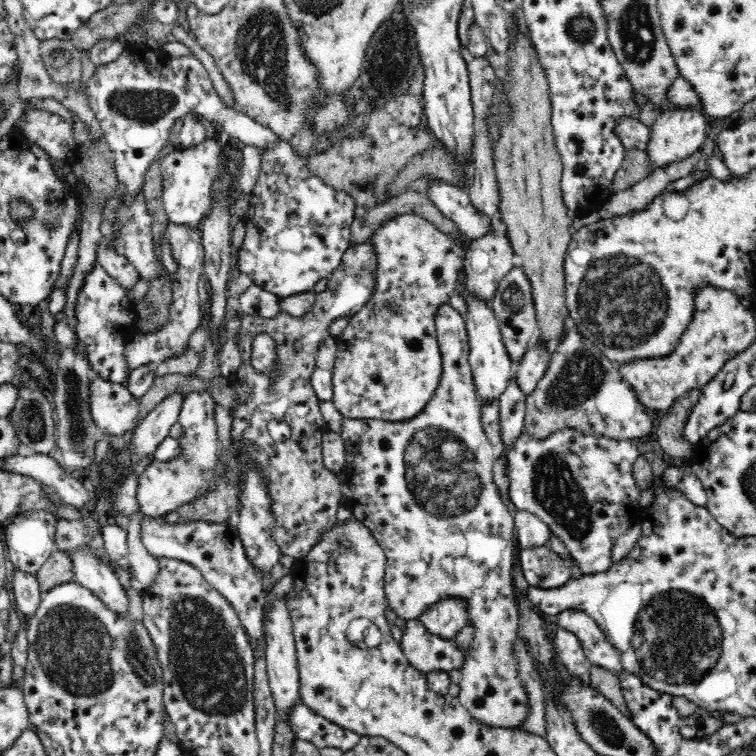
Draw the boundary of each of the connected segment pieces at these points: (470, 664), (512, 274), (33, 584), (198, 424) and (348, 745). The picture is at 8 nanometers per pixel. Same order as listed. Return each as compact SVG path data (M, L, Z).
M450 303L440 306L436 314L436 331L444 372L438 389L422 412L408 421L396 422L342 418L340 436L346 451L342 505L364 522L387 555L385 599L396 617L416 621L444 598L455 598L465 604L468 626L474 634L459 668L460 702L472 718L485 725L518 729L530 718L532 703L515 651L519 644L519 623L511 579L513 546L516 545L513 508L499 495L493 481L492 465L497 449L488 442L481 423L482 404L473 390L464 316Z
M514 267L504 276L500 282L494 300L491 302L491 311L497 322L502 344L505 353L514 366L518 366L522 362L528 344L532 340L532 336L540 332L540 323L538 323L538 315L536 315L536 307L534 306L534 296L532 296L532 284L528 279L527 272L523 268Z
M14 565L12 584L12 592L15 594L13 604L16 605L18 610L26 617L32 618L32 616L36 614L42 593L37 575L24 571Z
M207 391L201 394L188 393L183 398L179 423L184 427L184 436L178 438L182 445L182 454L172 462L160 462L154 459L140 472L140 476L137 476L135 497L139 509L146 516L160 518L207 489L213 472L220 468L220 447L214 408L216 408L216 402Z
M306 704L294 706L290 725L300 740L311 742L316 749L334 748L342 752L354 749L361 734L348 730L338 723L316 713Z

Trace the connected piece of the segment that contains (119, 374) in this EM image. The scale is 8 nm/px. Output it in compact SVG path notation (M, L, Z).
M97 264L94 267L76 302L76 337L87 354L90 375L95 374L106 382L126 386L131 373L126 346L138 334L138 323L135 321L138 312L134 300L128 297L127 290L111 278L102 265Z

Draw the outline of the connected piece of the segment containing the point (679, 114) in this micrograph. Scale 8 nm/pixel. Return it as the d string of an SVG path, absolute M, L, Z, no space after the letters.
M683 107L674 110L662 109L656 122L652 123L650 140L646 146L645 155L650 161L650 167L658 171L687 160L705 144L710 127L711 124L706 122L699 107L693 110Z

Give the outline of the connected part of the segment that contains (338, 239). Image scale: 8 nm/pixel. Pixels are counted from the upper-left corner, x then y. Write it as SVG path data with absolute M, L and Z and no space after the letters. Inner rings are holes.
M278 138L270 148L260 150L260 172L249 193L250 206L244 217L246 234L238 259L238 270L248 274L254 284L278 295L281 299L312 291L318 280L329 278L340 266L344 251L349 247L351 224L355 218L356 204L352 197L339 191L313 174L307 156L303 156L286 139Z

